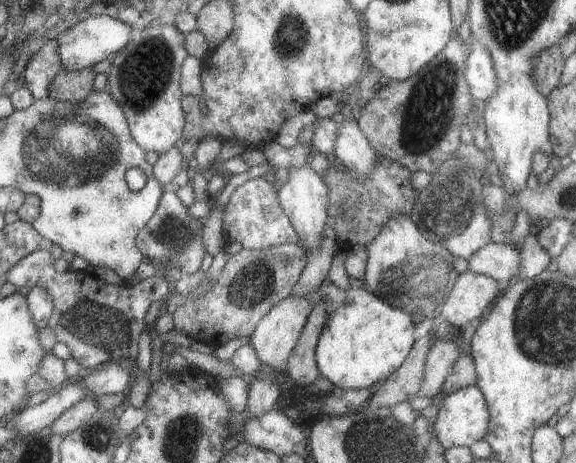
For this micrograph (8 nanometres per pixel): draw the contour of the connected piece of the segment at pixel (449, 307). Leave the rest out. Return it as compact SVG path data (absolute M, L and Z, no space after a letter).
M464 271L450 289L448 301L444 301L440 309L440 317L450 325L464 329L472 319L484 313L484 309L500 295L500 291L500 281L488 275Z

